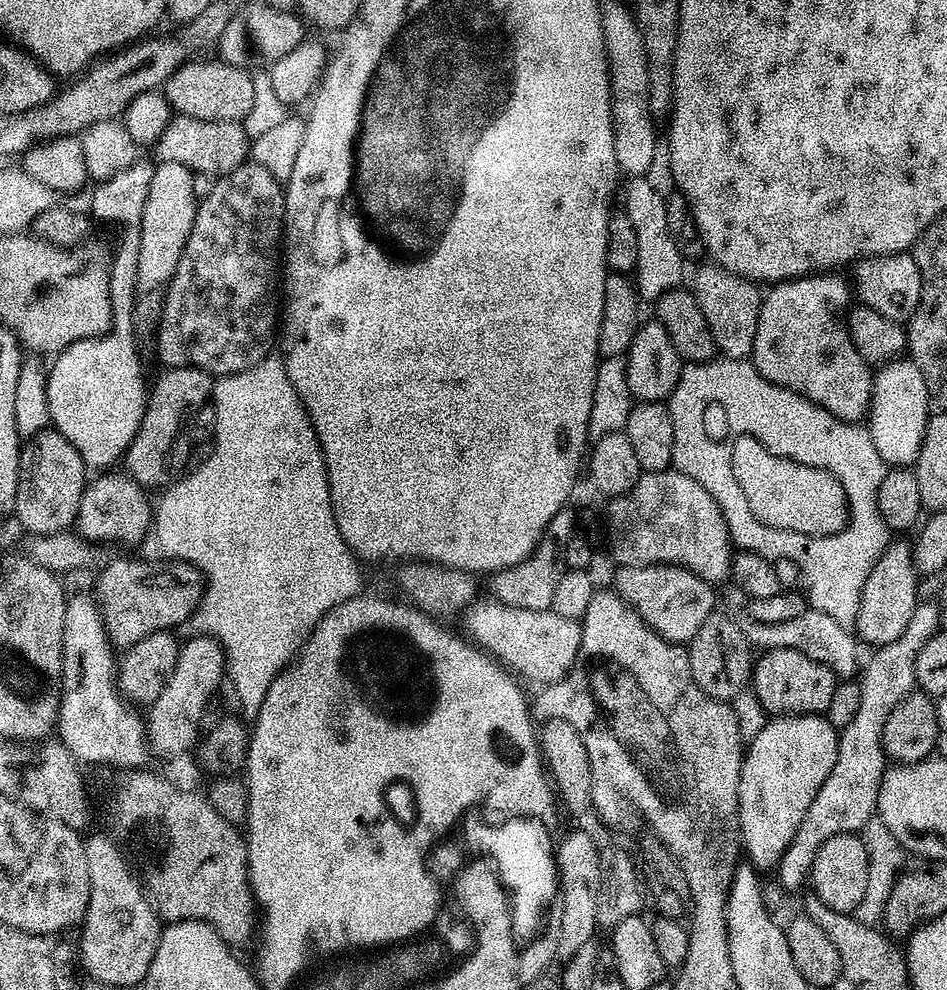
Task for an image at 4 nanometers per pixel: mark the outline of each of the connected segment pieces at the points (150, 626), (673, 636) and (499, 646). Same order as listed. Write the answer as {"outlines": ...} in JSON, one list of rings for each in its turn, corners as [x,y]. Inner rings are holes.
{"outlines":[[[[116,560],[99,569],[94,595],[104,614],[108,638],[117,649],[127,650],[150,634],[176,630],[179,624],[187,625],[204,599],[206,581],[195,566],[183,562],[164,564]]],[[[656,564],[641,568],[617,567],[614,591],[664,640],[687,645],[698,634],[698,626],[717,607],[713,585],[690,569],[676,564]]],[[[499,602],[480,603],[473,603],[463,617],[463,619],[465,618],[464,628],[468,631],[467,637],[471,643],[479,646],[495,659],[497,656],[501,660],[498,660],[499,663],[505,669],[511,670],[517,677],[525,676],[526,679],[533,680],[536,686],[547,686],[553,684],[555,680],[561,680],[574,666],[576,655],[580,649],[580,624],[577,621],[562,618],[562,614],[551,610],[522,610]]]]}

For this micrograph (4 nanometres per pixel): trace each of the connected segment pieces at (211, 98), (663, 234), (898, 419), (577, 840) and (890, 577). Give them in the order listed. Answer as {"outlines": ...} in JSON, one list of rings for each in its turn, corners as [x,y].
{"outlines":[[[[196,58],[170,74],[164,83],[162,95],[177,116],[202,122],[241,123],[254,106],[254,76],[247,68],[235,68],[218,58]]],[[[635,181],[626,192],[624,198],[624,215],[630,220],[637,235],[638,262],[634,270],[634,284],[639,297],[655,302],[665,294],[675,291],[681,284],[682,256],[670,232],[670,220],[663,198],[648,184],[647,181]]],[[[900,358],[891,364],[883,365],[883,367],[875,373],[872,382],[872,406],[870,415],[866,420],[866,427],[868,431],[871,432],[874,438],[874,446],[878,446],[878,454],[884,459],[885,465],[915,465],[916,459],[922,450],[926,426],[928,425],[928,417],[930,415],[928,400],[930,404],[928,384],[924,380],[922,370],[914,362]]],[[[572,832],[560,848],[555,849],[556,874],[560,878],[560,895],[562,906],[560,915],[560,929],[558,930],[557,957],[561,961],[569,960],[574,950],[579,950],[586,942],[590,942],[597,935],[598,925],[596,911],[598,910],[598,882],[602,878],[600,869],[600,848],[592,841],[588,832]]],[[[889,543],[888,549],[878,558],[874,570],[870,570],[866,586],[862,586],[854,632],[864,644],[889,644],[898,638],[898,634],[902,634],[902,630],[906,630],[918,603],[916,580],[918,573],[912,561],[911,547],[908,544]]]]}

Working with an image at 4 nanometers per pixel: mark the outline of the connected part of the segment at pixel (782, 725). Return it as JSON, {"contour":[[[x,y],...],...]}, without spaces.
{"contour":[[[823,715],[777,716],[747,741],[740,771],[740,839],[747,863],[757,870],[775,869],[790,846],[810,802],[834,770],[838,729]]]}

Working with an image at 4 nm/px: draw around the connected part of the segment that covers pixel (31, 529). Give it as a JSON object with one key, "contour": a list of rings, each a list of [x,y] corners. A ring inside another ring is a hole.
{"contour":[[[49,426],[27,441],[20,453],[20,481],[16,487],[14,519],[33,536],[49,536],[55,532],[69,531],[75,525],[78,506],[86,487],[84,480],[86,462],[74,448]]]}

